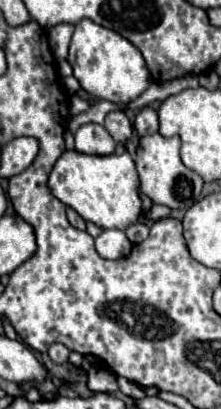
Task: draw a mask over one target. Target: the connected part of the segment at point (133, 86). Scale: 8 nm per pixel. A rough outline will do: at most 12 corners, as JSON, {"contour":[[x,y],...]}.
{"contour":[[91,19],[67,61],[87,93],[127,103],[151,83],[141,51]]}

